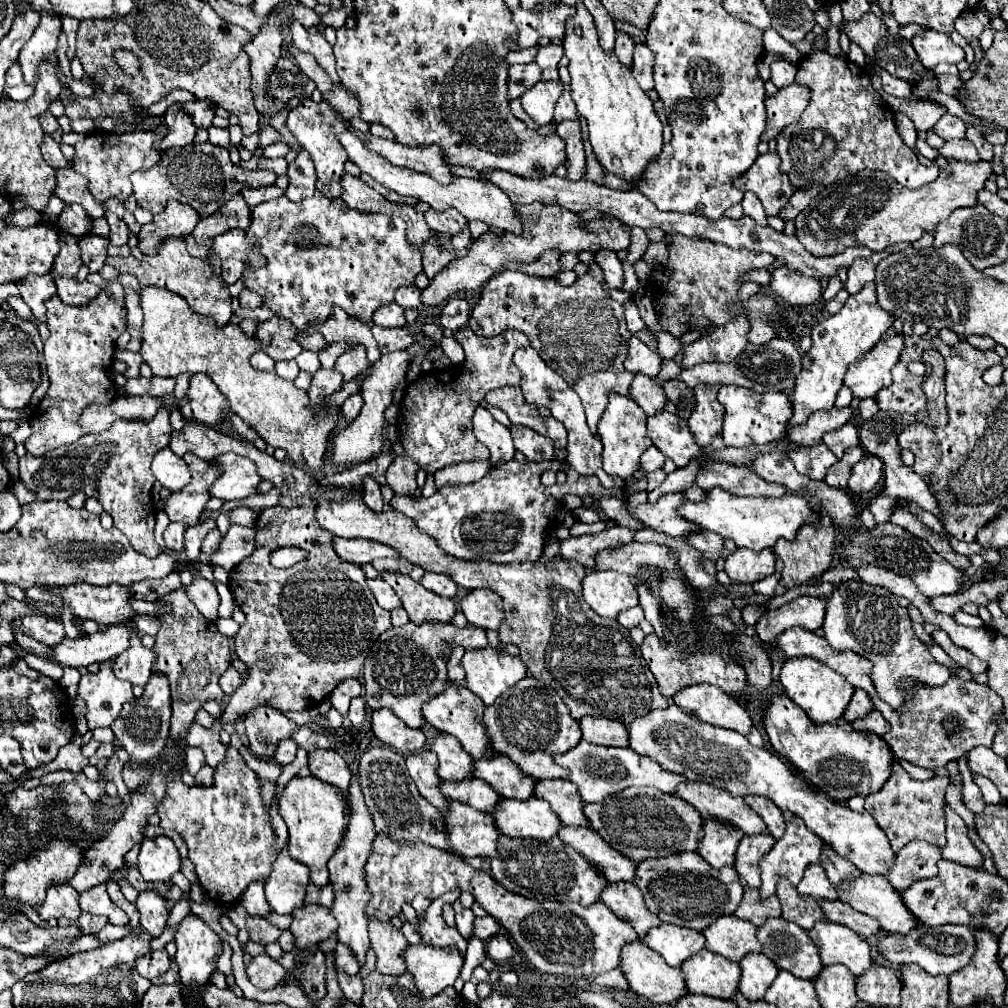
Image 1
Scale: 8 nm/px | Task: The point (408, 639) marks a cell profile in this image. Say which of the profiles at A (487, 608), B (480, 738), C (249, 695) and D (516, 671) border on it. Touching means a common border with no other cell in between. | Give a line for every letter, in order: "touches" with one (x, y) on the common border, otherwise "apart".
A: touches (477, 626)
B: touches (431, 698)
C: touches (370, 648)
D: touches (476, 649)

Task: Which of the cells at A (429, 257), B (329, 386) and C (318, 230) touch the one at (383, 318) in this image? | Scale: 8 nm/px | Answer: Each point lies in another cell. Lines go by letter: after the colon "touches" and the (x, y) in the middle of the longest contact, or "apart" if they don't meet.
A: apart
B: apart
C: touches (379, 307)

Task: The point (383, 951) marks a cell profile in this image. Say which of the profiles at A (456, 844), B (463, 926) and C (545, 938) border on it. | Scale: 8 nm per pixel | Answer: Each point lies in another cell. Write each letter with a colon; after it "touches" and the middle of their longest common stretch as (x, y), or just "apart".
A: apart
B: apart
C: touches (379, 919)

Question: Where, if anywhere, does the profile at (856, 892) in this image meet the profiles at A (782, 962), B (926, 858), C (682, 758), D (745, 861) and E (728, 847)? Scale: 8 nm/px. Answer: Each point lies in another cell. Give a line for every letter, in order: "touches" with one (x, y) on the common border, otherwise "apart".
A: apart
B: touches (891, 885)
C: touches (872, 874)
D: apart
E: apart

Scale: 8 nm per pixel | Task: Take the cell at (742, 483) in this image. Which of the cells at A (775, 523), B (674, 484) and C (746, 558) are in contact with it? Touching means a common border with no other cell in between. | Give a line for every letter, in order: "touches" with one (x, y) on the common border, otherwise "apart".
A: touches (744, 495)
B: touches (698, 473)
C: apart

